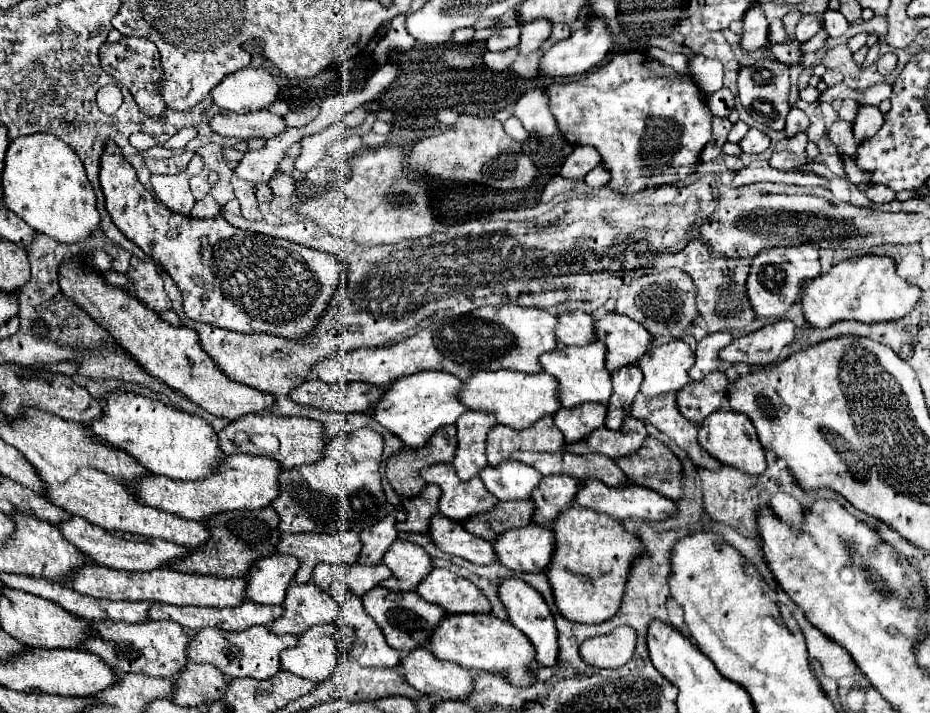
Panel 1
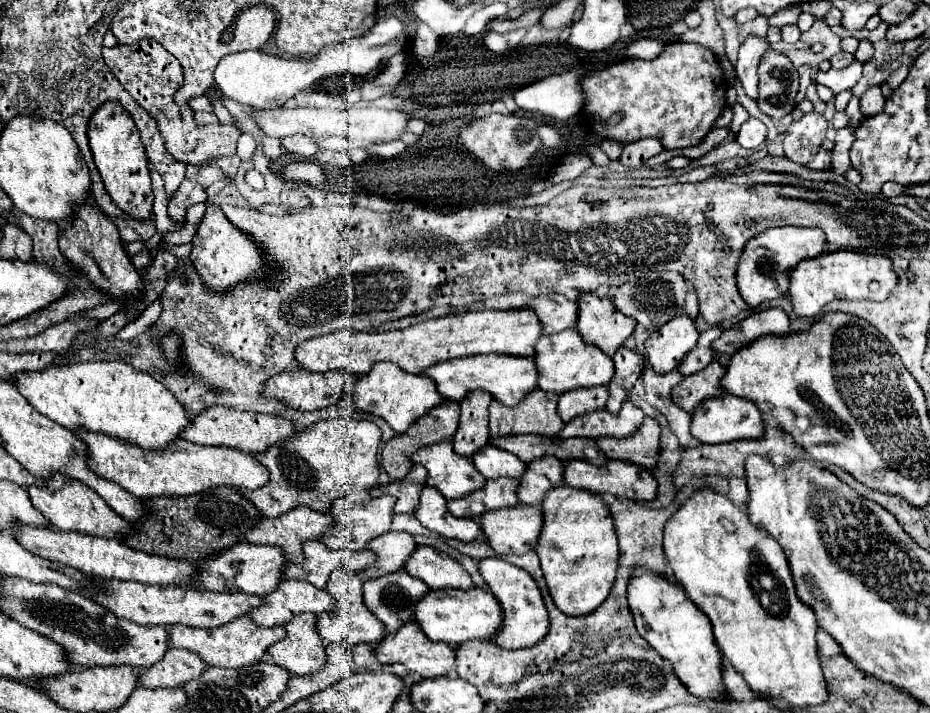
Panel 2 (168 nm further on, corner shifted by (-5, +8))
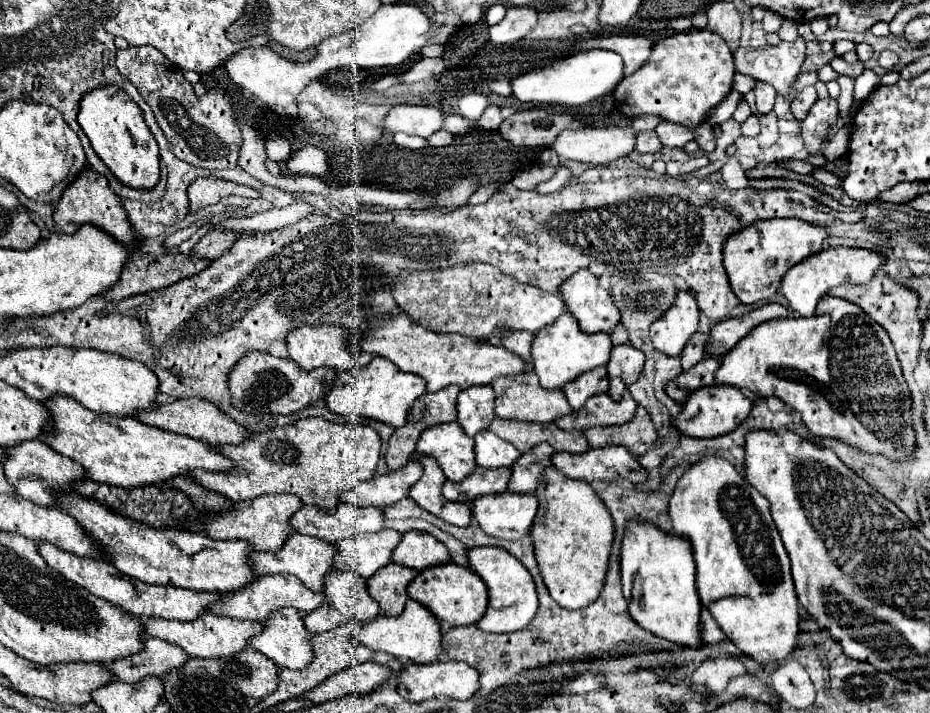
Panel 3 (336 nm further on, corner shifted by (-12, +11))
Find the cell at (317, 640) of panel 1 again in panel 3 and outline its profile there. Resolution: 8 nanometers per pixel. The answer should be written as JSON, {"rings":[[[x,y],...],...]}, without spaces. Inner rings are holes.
{"rings":[[[295,608],[271,612],[263,624],[263,632],[253,636],[249,644],[279,668],[305,668],[311,660],[311,642],[309,632],[303,628],[303,616]]]}

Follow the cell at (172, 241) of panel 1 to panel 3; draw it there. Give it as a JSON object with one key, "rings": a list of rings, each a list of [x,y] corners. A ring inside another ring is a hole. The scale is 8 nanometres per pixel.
{"rings":[[[101,86],[83,94],[77,122],[87,134],[97,156],[109,170],[131,188],[153,188],[159,182],[159,148],[143,122],[141,108],[117,86]]]}

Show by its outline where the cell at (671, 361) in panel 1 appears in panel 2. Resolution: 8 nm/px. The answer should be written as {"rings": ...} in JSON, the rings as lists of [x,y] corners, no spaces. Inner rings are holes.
{"rings":[[[676,315],[656,335],[650,335],[644,343],[646,357],[658,375],[678,369],[690,349],[696,347],[698,331],[688,315]]]}

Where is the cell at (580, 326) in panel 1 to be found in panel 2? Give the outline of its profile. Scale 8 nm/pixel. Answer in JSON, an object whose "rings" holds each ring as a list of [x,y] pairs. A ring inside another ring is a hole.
{"rings":[[[550,293],[528,301],[524,307],[536,311],[538,319],[544,323],[548,335],[560,333],[564,329],[574,329],[578,323],[578,303],[566,299],[564,295]]]}

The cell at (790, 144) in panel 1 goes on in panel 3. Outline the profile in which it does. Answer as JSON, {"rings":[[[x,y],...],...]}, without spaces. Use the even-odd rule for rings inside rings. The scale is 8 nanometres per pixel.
{"rings":[[[827,98],[827,100],[817,100],[807,118],[801,122],[801,136],[805,140],[805,148],[809,152],[817,152],[821,144],[827,140],[829,128],[837,122],[839,112],[837,112],[837,100]]]}

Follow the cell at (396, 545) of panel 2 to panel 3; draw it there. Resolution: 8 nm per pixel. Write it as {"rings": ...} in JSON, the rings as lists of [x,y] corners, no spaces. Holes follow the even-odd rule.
{"rings":[[[383,528],[371,534],[357,534],[335,542],[337,550],[333,556],[333,570],[337,572],[357,572],[363,578],[373,576],[379,568],[391,562],[391,552],[399,544],[401,532]]]}

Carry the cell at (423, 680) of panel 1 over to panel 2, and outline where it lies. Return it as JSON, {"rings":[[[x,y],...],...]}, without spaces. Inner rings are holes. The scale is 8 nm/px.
{"rings":[[[416,621],[406,623],[396,635],[390,635],[376,647],[376,657],[380,663],[402,663],[406,665],[408,671],[418,673],[422,679],[438,679],[438,677],[448,677],[454,675],[456,669],[456,651],[444,643],[432,643],[424,631],[420,631],[420,625]]]}

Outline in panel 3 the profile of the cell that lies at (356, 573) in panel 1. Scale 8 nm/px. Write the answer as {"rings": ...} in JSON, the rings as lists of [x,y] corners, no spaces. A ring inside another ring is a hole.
{"rings":[[[291,534],[285,544],[277,552],[251,552],[251,566],[255,574],[293,574],[297,576],[309,590],[321,592],[323,588],[323,576],[331,570],[331,556],[335,554],[335,548],[327,542],[321,542],[313,536],[305,534]]]}

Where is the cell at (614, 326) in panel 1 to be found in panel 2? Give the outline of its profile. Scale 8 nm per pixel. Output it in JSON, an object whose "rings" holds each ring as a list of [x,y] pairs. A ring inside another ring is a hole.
{"rings":[[[586,293],[580,297],[578,309],[578,333],[610,357],[624,347],[624,341],[634,333],[636,319],[620,313],[610,299],[598,299]]]}

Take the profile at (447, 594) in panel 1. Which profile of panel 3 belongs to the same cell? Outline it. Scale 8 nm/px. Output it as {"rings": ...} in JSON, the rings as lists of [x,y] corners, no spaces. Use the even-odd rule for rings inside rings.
{"rings":[[[417,530],[405,532],[391,554],[391,562],[409,566],[413,570],[423,570],[449,560],[451,558],[445,544],[435,540],[431,534]]]}

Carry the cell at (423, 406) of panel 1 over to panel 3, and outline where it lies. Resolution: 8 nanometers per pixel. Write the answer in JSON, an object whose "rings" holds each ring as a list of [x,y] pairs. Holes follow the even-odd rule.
{"rings":[[[373,356],[373,360],[365,366],[339,372],[333,380],[333,388],[323,396],[323,400],[329,412],[343,416],[373,418],[393,428],[399,428],[405,424],[413,400],[417,400],[423,392],[425,392],[425,384],[419,376],[399,372],[399,368],[395,368],[387,358]]]}

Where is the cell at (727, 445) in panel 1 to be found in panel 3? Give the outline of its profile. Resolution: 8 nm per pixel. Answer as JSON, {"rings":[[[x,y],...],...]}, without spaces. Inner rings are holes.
{"rings":[[[703,386],[691,392],[691,396],[687,396],[687,400],[683,402],[683,410],[681,414],[677,414],[671,424],[681,430],[681,434],[685,436],[693,436],[693,438],[715,438],[715,436],[723,436],[727,432],[731,432],[733,428],[737,428],[751,412],[753,402],[741,394],[739,388],[735,386]]]}

